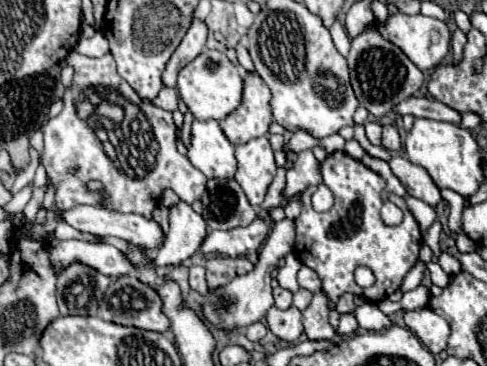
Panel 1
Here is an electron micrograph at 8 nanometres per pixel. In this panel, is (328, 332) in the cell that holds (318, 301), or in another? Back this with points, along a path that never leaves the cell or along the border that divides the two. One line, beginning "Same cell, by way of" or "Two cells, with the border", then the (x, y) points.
Same cell, by way of (316, 331)

